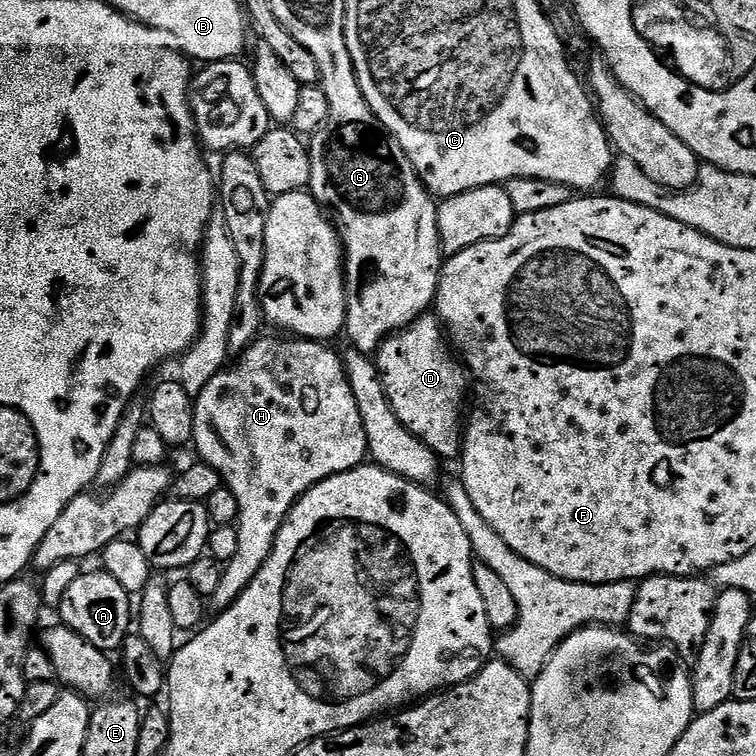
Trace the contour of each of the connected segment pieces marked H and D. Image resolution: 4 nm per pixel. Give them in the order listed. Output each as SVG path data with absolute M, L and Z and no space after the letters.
M258 338L244 353L239 355L238 363L235 364L234 362L216 374L206 384L202 393L195 397L194 400L193 447L200 454L199 459L203 463L209 464L211 468L220 472L223 487L229 488L234 494L234 498L238 498L238 510L240 511L240 519L236 524L236 529L238 530L238 554L234 554L234 558L223 565L222 582L218 582L218 590L214 590L214 594L210 598L211 607L213 604L216 610L226 609L233 604L248 589L250 582L258 574L258 570L262 570L266 558L272 553L278 530L283 526L285 518L288 517L290 510L296 505L296 501L301 500L318 482L343 472L349 472L351 468L359 468L361 464L365 463L368 456L368 443L366 442L366 430L362 426L362 414L358 414L358 402L354 402L354 390L350 390L350 382L344 369L341 353L339 351L335 352L332 346L318 340L306 340L303 338L284 338L288 340L264 339Z
M432 314L419 316L400 332L393 332L376 349L374 359L388 395L388 405L394 414L398 414L398 422L426 442L437 456L459 457L462 452L462 413L466 408L464 391L467 388L469 391L470 376L465 365L454 355L439 319Z

